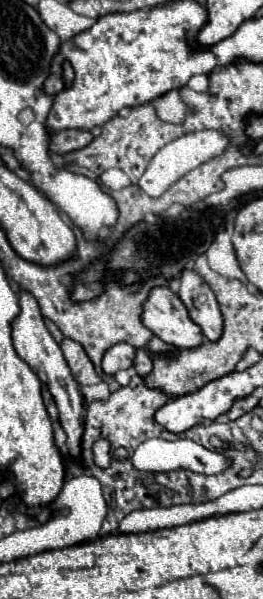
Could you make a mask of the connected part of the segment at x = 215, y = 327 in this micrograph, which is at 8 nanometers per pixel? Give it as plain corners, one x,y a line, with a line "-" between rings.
183,270
179,300
185,304
191,320
203,330
207,340
219,340
223,318
211,288
193,270

